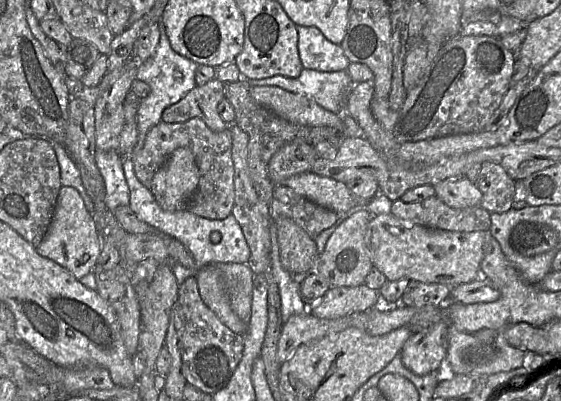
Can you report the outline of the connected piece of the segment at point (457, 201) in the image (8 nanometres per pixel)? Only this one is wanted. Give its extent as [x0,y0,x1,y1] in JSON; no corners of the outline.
[434,176,482,208]

